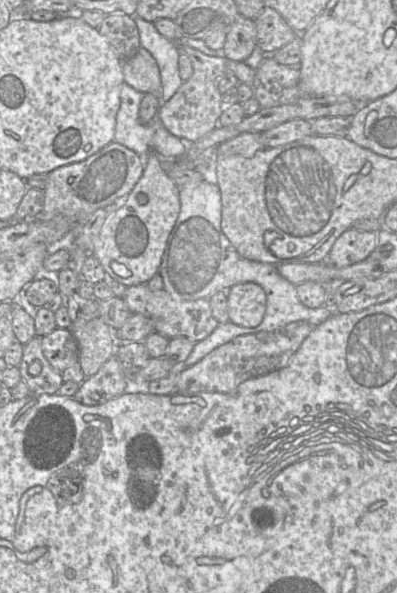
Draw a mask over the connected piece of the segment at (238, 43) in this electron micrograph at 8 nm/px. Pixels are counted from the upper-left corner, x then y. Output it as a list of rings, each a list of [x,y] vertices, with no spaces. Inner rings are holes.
[[[239,16],[229,28],[221,54],[227,60],[244,62],[252,54],[255,46],[255,21]]]

